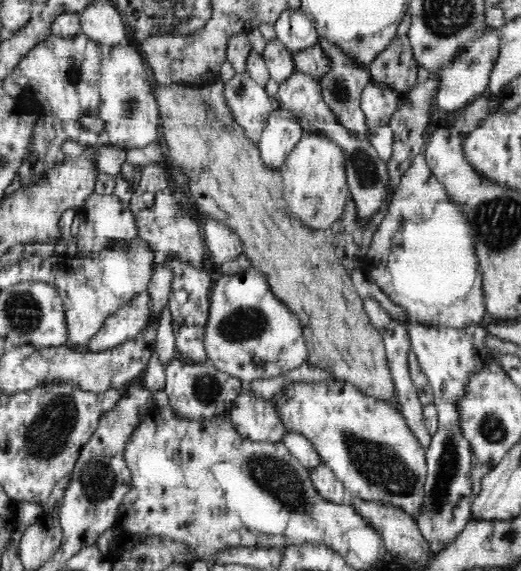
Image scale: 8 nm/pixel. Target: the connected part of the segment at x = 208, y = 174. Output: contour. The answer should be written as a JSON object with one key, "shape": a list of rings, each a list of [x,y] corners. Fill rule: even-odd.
{"shape":[[[221,80],[209,87],[185,84],[163,88],[156,83],[153,95],[159,106],[161,142],[166,160],[177,164],[189,176],[189,196],[192,203],[209,217],[225,222],[239,234],[243,240],[244,254],[250,259],[252,268],[266,277],[275,298],[283,302],[299,320],[307,344],[306,363],[330,373],[335,380],[352,383],[373,399],[392,403],[403,415],[388,366],[383,336],[371,323],[364,308],[364,299],[359,297],[351,276],[339,263],[335,248],[324,237],[323,230],[310,228],[287,209],[282,175],[279,170],[269,169],[261,162],[258,145],[253,144],[244,134],[244,129],[236,125],[224,102],[223,91],[224,83]]]}

